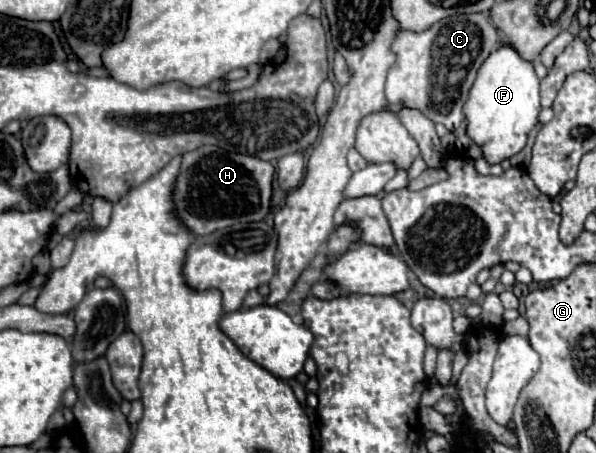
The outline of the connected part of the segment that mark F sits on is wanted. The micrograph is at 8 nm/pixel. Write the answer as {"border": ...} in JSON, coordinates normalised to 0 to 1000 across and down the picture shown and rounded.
{"border":[[[856,104],[826,113],[809,139],[789,196],[789,214],[779,227],[779,254],[785,267],[785,302],[805,320],[805,333],[822,364],[842,360],[879,329],[886,294],[903,272],[909,241],[903,183],[906,174],[899,170],[893,139],[872,130],[872,121]]]}

